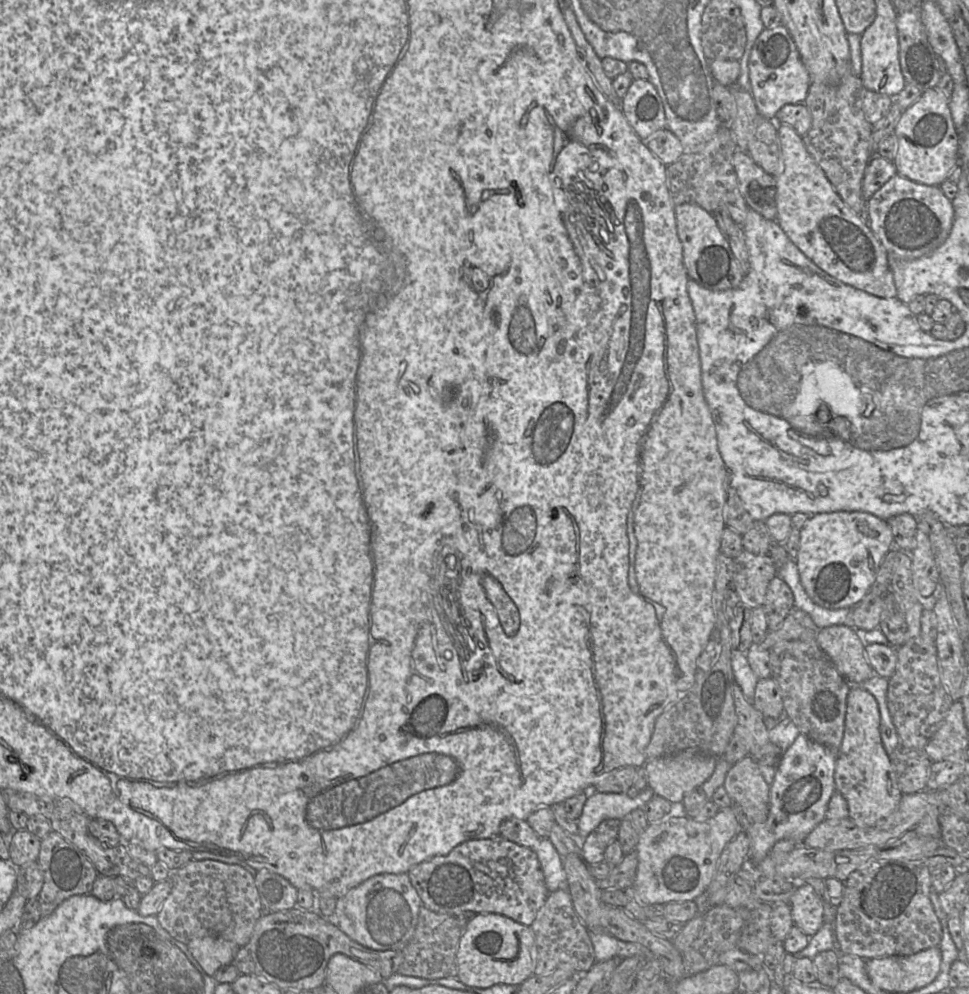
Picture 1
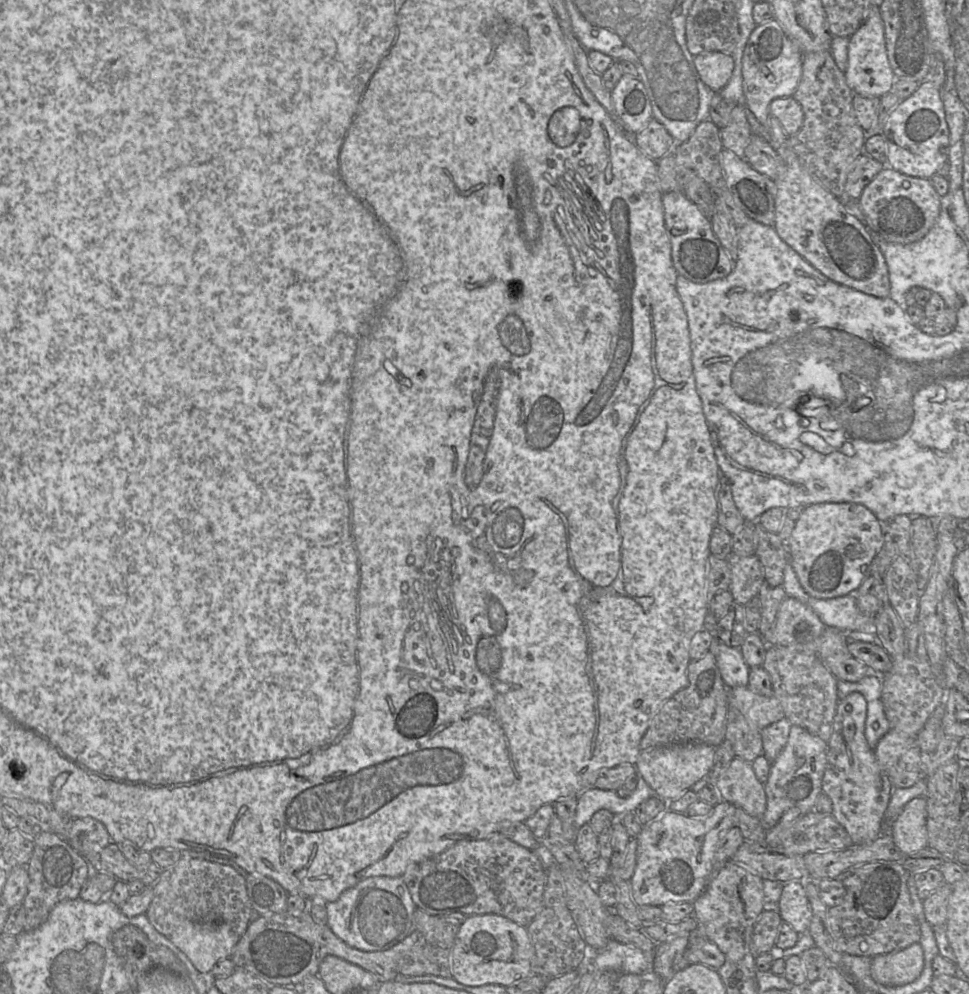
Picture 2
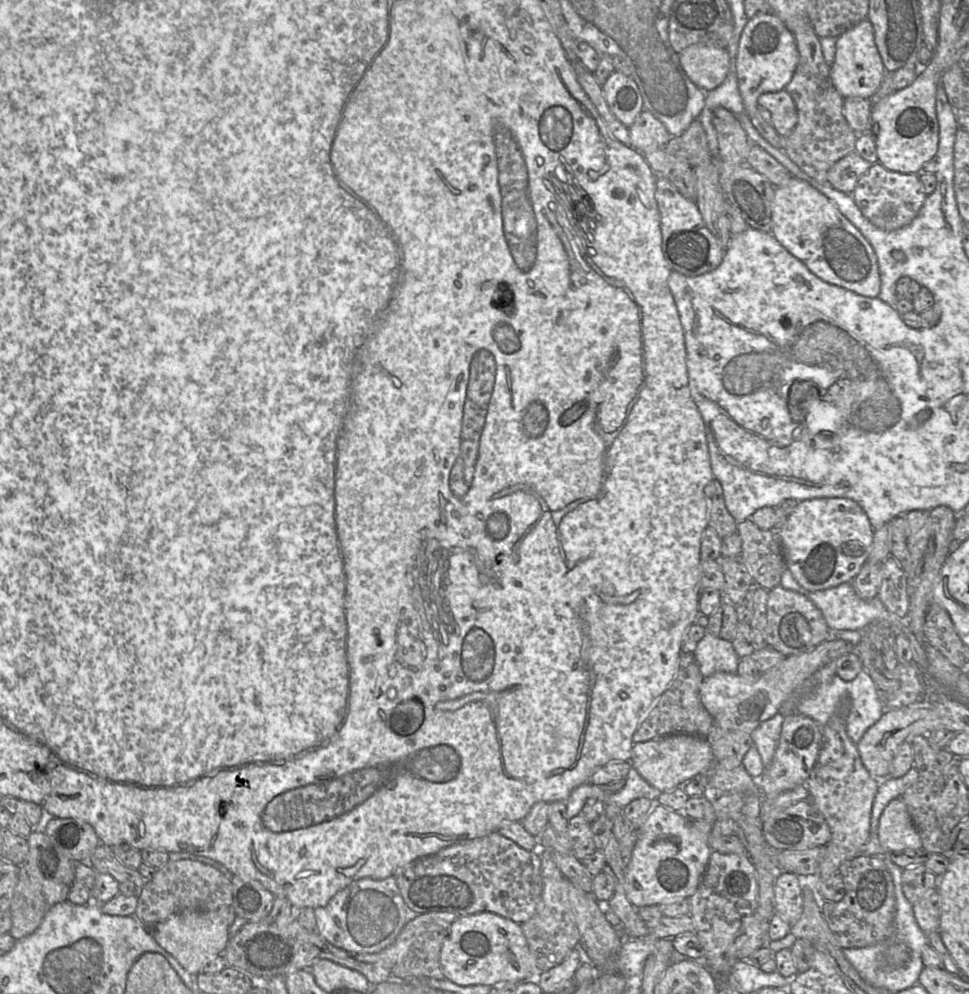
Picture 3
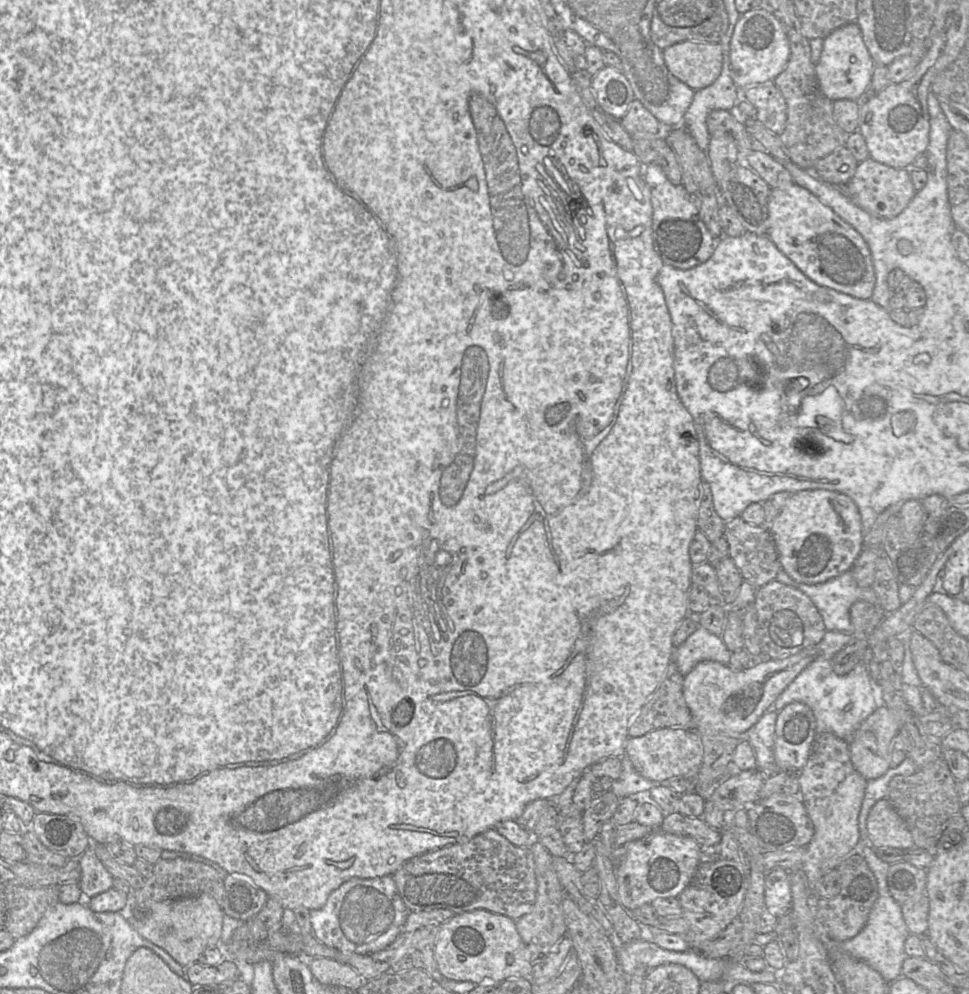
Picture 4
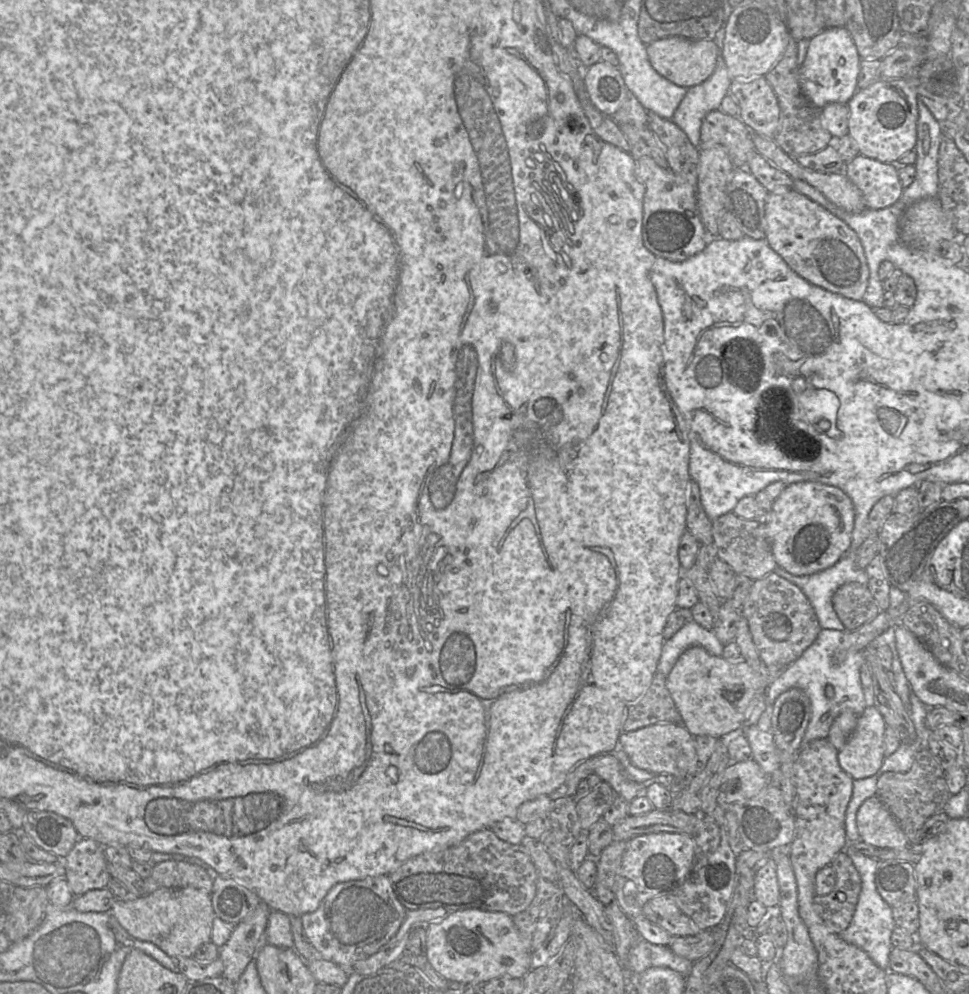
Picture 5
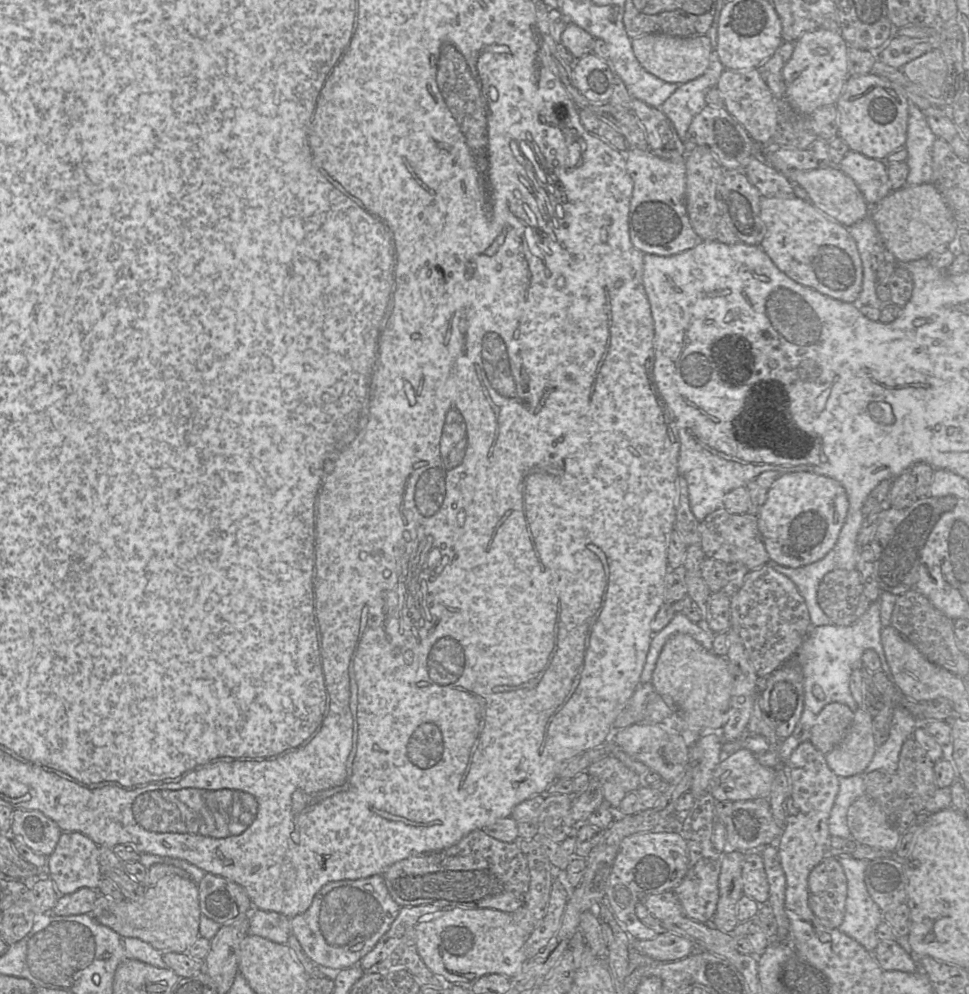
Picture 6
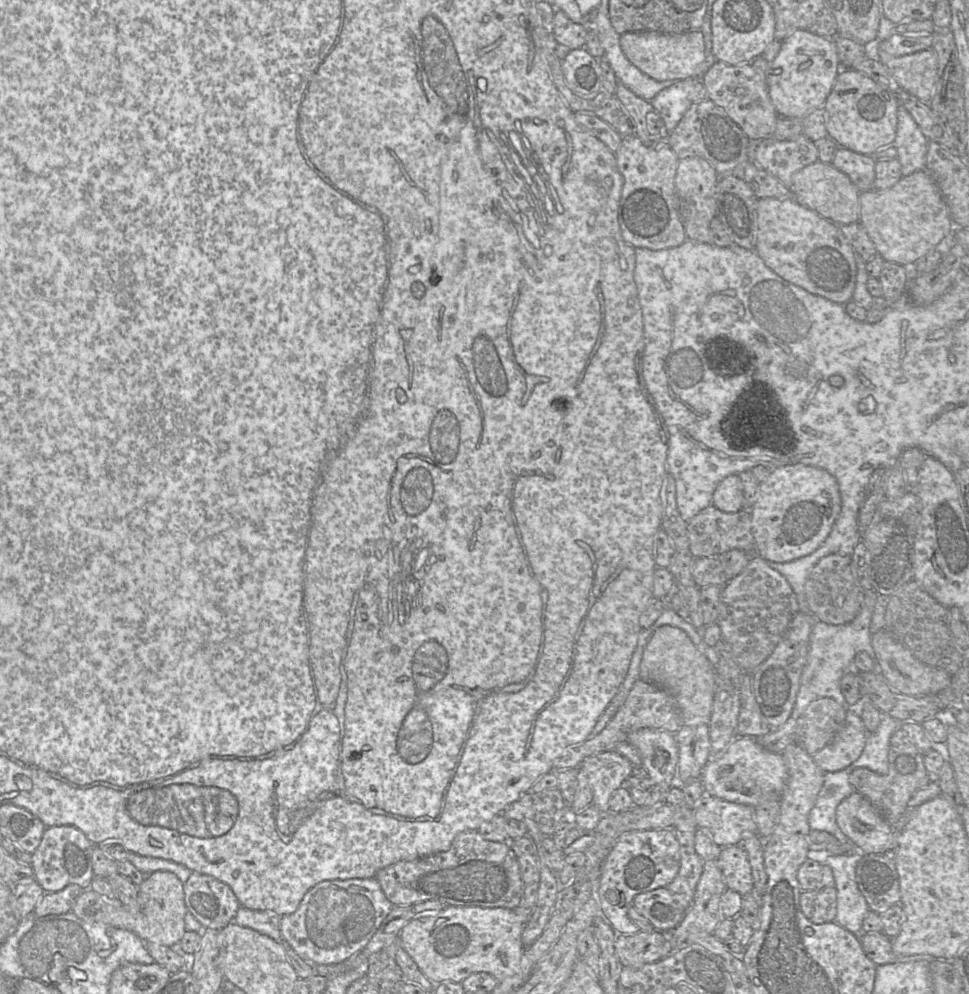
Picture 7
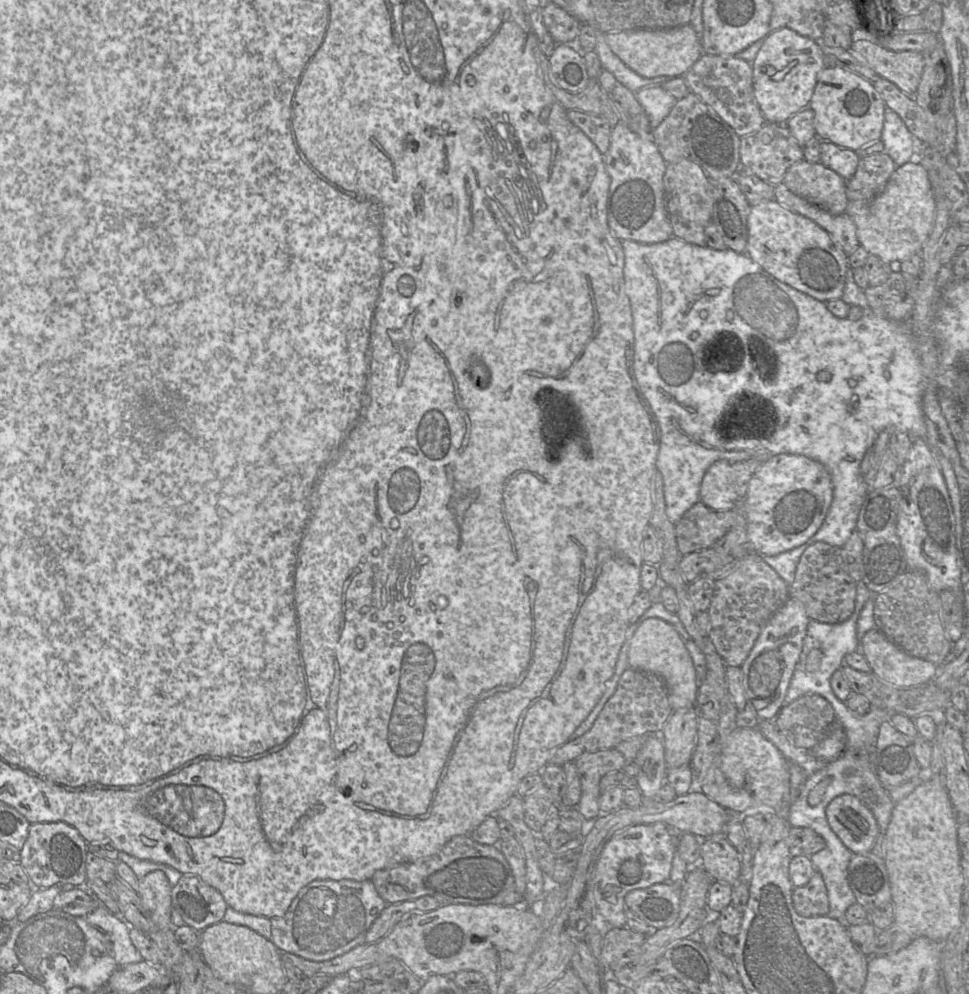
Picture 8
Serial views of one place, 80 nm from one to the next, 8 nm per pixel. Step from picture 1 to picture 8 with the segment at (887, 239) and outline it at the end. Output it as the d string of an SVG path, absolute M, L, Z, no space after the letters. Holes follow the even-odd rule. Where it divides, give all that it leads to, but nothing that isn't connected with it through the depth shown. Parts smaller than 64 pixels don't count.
M828 141L820 142L819 151L820 163L845 180L854 175L861 158L855 151L840 148Z

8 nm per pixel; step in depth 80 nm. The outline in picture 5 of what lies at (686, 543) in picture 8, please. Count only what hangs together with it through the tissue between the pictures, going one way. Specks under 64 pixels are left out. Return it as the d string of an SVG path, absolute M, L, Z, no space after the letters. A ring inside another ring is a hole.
M729 512L712 521L712 536L717 558L727 563L735 574L741 574L754 581L774 572L778 566L765 532L764 521L746 520Z

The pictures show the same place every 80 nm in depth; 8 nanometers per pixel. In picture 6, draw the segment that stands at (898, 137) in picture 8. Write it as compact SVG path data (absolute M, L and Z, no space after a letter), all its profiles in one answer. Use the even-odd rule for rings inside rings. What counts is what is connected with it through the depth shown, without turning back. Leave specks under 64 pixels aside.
M909 102L907 138L904 145L908 154L905 163L909 174L905 186L931 182L932 147L936 139L923 112L914 103Z

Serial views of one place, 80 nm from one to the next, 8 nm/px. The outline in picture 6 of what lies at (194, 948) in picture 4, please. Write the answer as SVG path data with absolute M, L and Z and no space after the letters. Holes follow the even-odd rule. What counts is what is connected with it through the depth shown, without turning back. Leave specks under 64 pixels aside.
M168 875L145 889L141 899L117 901L99 895L88 914L97 923L107 926L124 937L140 939L164 952L186 954L188 948L200 937L202 916L197 884L187 877Z

